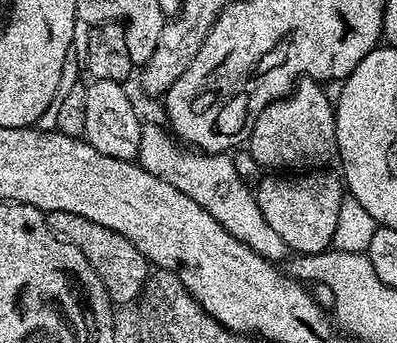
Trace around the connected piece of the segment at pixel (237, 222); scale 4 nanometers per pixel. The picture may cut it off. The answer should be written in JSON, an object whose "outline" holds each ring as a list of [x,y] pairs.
{"outline":[[[148,120],[141,128],[137,161],[146,171],[167,181],[172,187],[184,193],[184,196],[189,196],[196,204],[200,204],[230,235],[248,244],[266,259],[281,262],[280,260],[289,256],[290,249],[264,220],[255,193],[241,178],[250,178],[258,172],[257,162],[246,150],[237,151],[234,156],[233,162],[230,158],[232,156],[227,153],[203,154],[182,147],[164,126],[162,128],[158,123]]]}

